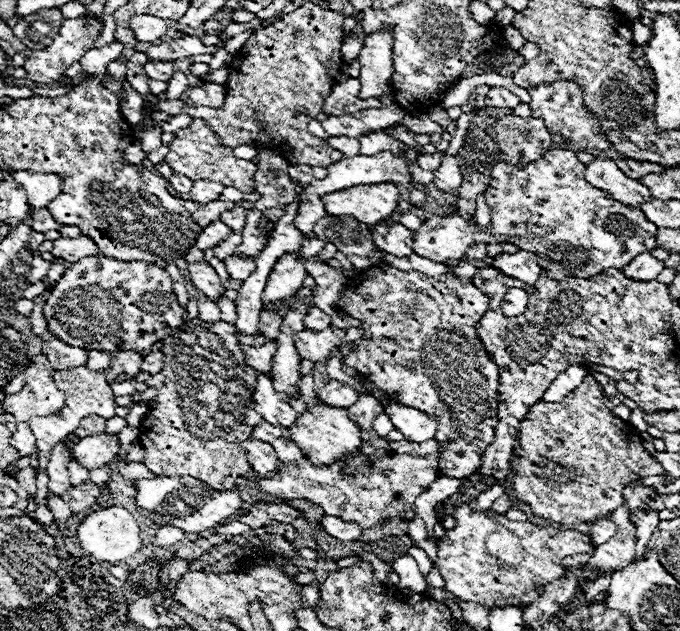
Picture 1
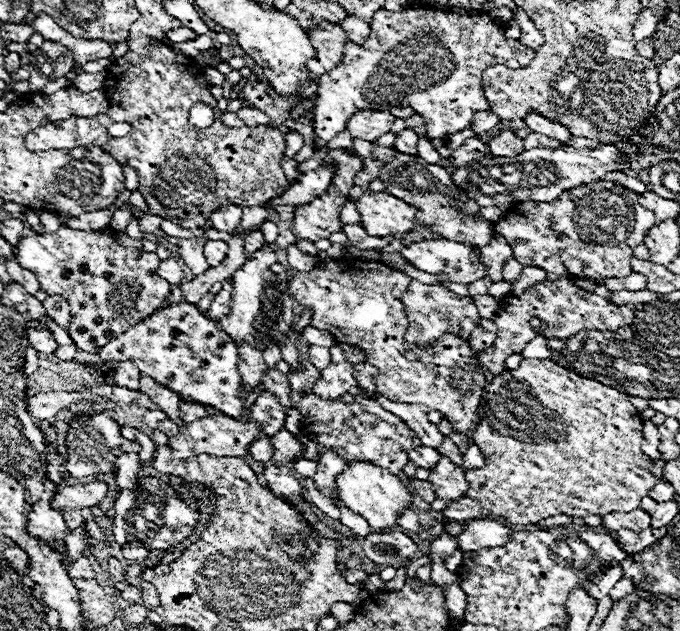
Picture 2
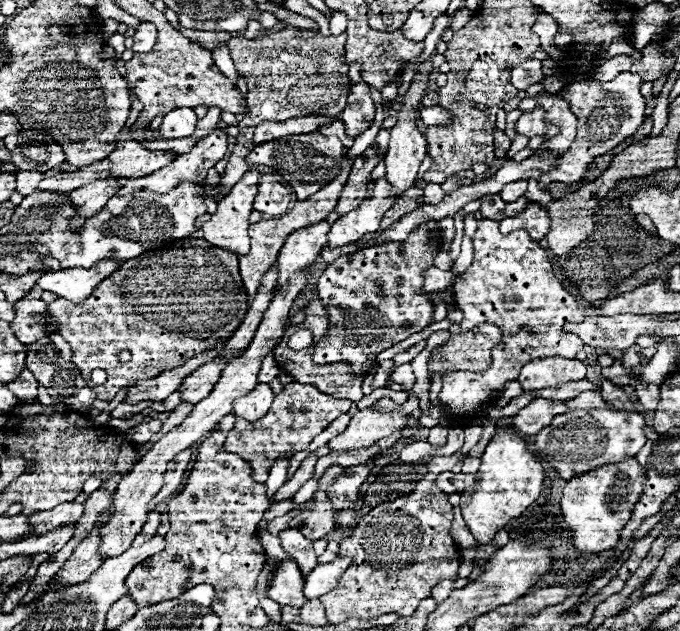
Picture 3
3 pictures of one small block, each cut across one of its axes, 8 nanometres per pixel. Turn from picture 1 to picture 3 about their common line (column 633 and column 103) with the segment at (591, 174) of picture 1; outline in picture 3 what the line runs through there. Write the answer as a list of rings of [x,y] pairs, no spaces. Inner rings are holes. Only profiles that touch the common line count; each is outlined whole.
[[[102,178],[102,180],[94,180],[86,186],[80,186],[76,190],[72,190],[68,196],[72,200],[72,204],[78,208],[78,216],[70,218],[70,228],[78,230],[78,226],[82,226],[82,222],[86,218],[90,218],[92,214],[98,214],[98,210],[102,210],[102,206],[116,196],[118,192],[118,178]]]

